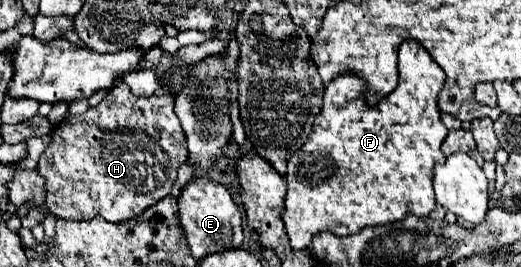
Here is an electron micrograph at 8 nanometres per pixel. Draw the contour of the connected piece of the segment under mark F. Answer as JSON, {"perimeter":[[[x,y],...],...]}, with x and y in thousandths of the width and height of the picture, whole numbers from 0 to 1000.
{"perimeter":[[[783,146],[768,169],[764,191],[764,318],[745,363],[710,401],[702,378],[702,303],[660,273],[626,318],[622,393],[603,453],[603,483],[591,528],[553,596],[549,685],[553,723],[545,753],[545,843],[564,933],[587,933],[599,910],[599,888],[614,865],[641,880],[676,880],[699,850],[741,843],[752,828],[775,820],[783,798],[798,813],[821,813],[837,768],[829,708],[829,633],[837,610],[848,610],[856,588],[845,566],[848,528],[860,506],[860,483],[845,453],[845,408],[837,363],[852,318],[852,266],[845,243],[818,199],[818,184]]]}

